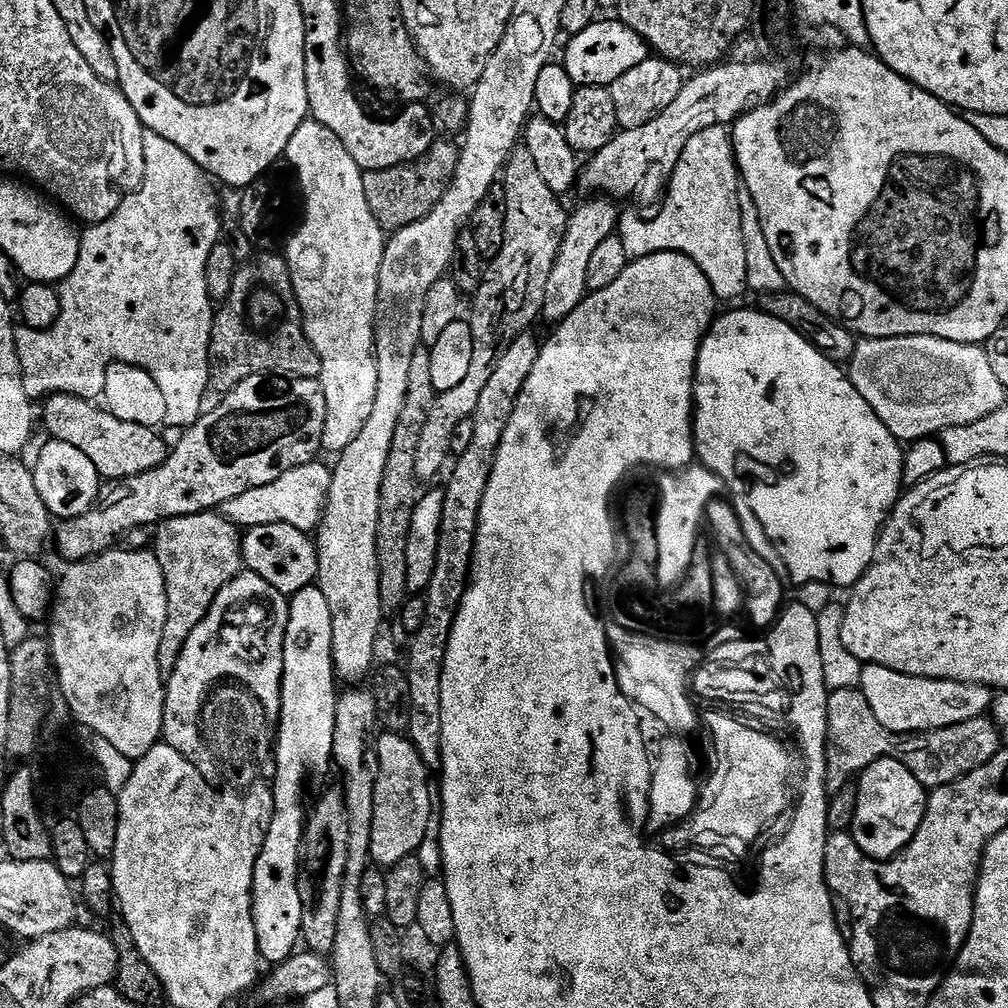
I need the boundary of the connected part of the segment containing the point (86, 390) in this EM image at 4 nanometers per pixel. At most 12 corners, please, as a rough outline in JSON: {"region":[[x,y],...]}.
{"region":[[145,131],[144,181],[83,229],[50,328],[16,328],[29,398],[144,368],[167,427],[214,348],[209,177]]}

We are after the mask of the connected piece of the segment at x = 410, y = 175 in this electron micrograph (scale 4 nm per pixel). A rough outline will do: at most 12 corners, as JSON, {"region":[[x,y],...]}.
{"region":[[460,148],[364,172],[385,233],[426,218],[452,185]]}

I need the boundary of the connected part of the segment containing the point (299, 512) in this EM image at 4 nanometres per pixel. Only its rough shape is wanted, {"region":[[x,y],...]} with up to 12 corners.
{"region":[[315,460],[221,505],[242,530],[319,527],[332,471]]}

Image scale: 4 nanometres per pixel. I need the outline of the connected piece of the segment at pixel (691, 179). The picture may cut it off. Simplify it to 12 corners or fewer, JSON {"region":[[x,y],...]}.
{"region":[[732,134],[686,142],[653,220],[625,211],[632,260],[680,252],[717,301],[745,295]]}

